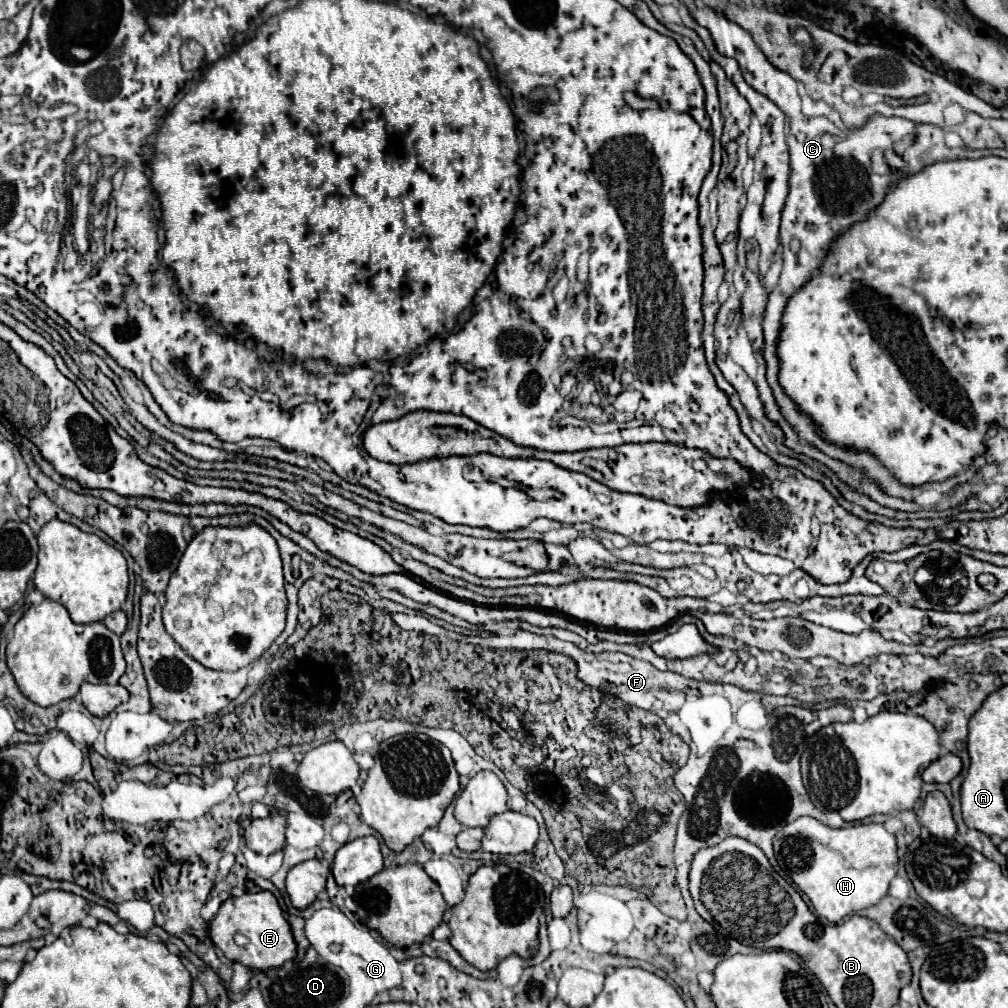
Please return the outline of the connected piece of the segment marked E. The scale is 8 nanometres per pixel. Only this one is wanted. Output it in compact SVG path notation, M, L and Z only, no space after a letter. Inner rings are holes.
M244 892L242 896L232 896L222 902L218 914L210 922L210 938L216 948L232 962L240 962L252 970L270 970L280 968L284 962L296 956L296 942L290 932L290 924L286 922L282 908L272 892ZM240 932L248 938L246 946L238 946L234 942L234 934Z

